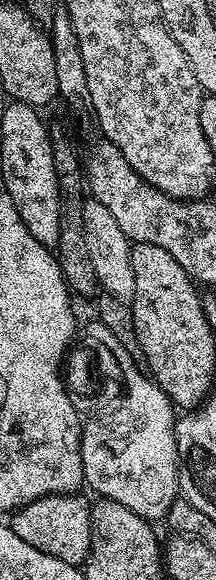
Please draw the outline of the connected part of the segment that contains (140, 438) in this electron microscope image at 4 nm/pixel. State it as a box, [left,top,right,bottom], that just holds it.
[80,321,180,521]

